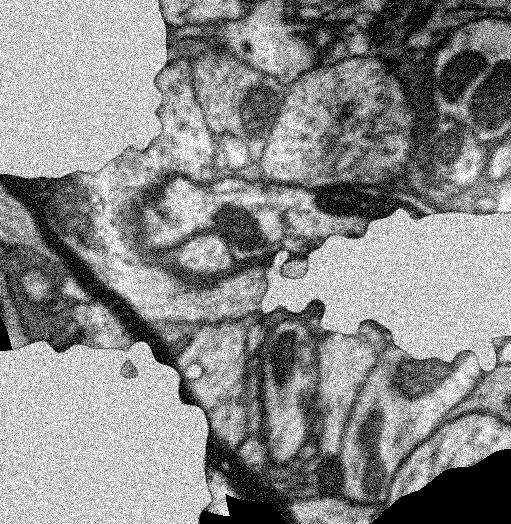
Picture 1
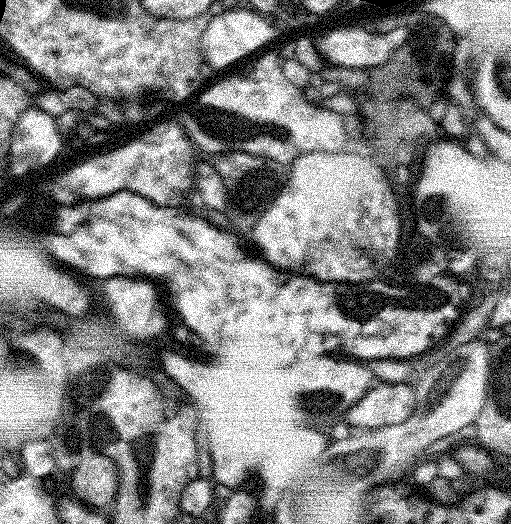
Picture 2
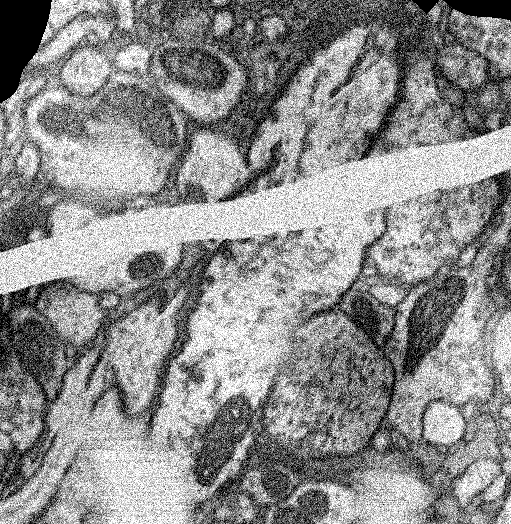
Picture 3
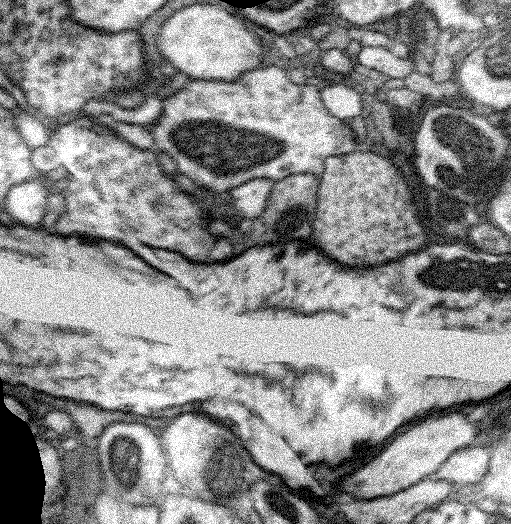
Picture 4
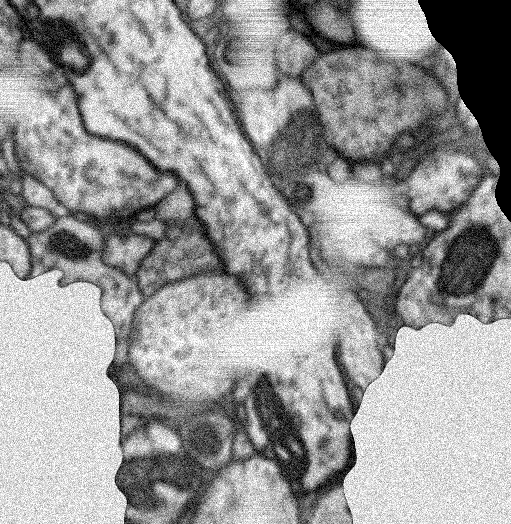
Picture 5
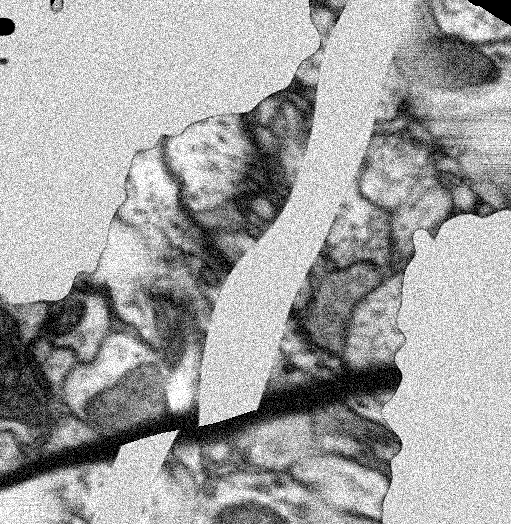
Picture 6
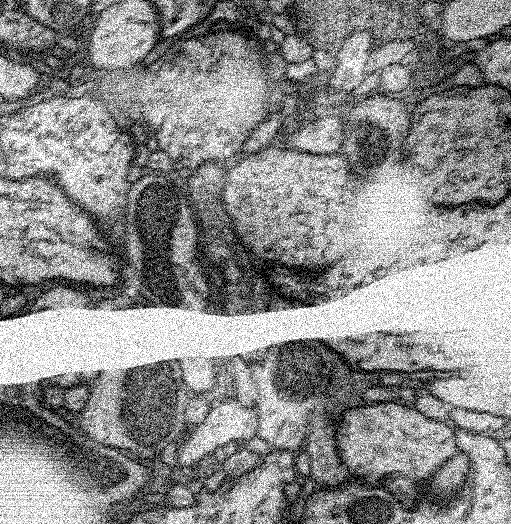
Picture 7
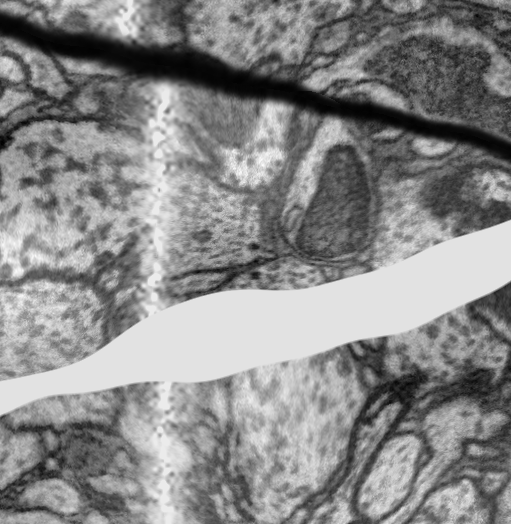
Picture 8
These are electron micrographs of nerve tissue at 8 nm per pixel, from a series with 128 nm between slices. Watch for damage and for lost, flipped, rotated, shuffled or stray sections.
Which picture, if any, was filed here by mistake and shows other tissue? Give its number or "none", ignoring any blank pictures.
none

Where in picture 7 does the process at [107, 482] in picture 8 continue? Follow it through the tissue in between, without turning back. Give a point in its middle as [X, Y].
[390, 53]

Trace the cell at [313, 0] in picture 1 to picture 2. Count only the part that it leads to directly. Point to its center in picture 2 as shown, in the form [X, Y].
[297, 73]

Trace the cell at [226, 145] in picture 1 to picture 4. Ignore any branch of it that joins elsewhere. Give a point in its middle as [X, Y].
[252, 194]

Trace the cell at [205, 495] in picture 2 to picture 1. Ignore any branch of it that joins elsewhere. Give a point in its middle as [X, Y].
[252, 458]

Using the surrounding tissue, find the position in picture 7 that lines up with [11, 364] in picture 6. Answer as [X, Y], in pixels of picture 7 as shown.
[38, 439]

